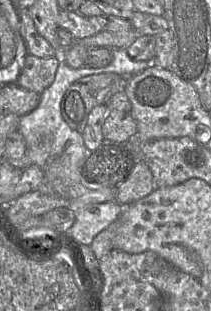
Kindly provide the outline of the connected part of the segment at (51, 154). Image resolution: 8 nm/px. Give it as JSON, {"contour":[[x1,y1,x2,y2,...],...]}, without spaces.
{"contour":[[124,48,110,49,112,49,113,57,111,63,106,67,72,68,61,60,53,83,40,94,38,107,20,117,18,130,26,140,31,162,44,171,44,179,37,191,52,197,70,199,70,190,82,180,83,166,91,154,91,151,85,146,82,133,71,128,61,114,61,102,70,85,88,75,101,73,136,75,153,66,152,62,133,60]]}

